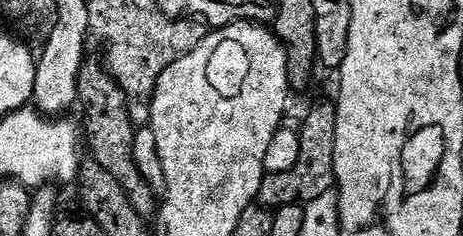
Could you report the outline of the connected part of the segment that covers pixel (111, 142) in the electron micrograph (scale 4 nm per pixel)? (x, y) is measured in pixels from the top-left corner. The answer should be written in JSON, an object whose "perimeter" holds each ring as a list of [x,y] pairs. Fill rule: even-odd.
{"perimeter":[[[88,60],[79,72],[79,100],[78,104],[83,105],[83,117],[87,120],[87,129],[85,125],[85,141],[91,144],[90,156],[129,195],[129,203],[133,203],[133,211],[137,215],[151,219],[158,214],[161,204],[160,198],[145,183],[145,175],[137,169],[137,159],[133,159],[133,143],[137,132],[136,126],[131,123],[131,112],[125,91],[115,82],[115,78],[107,71],[106,64]]]}

